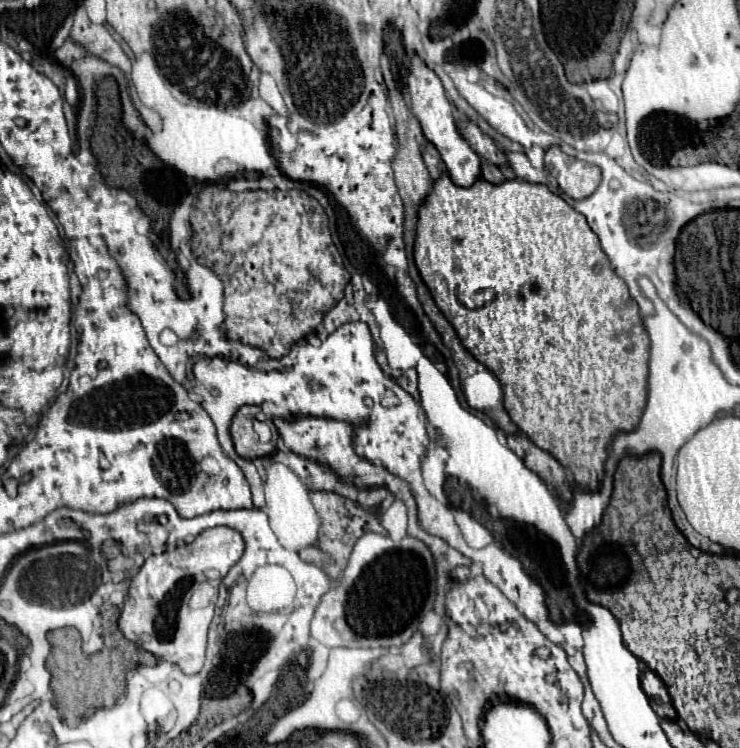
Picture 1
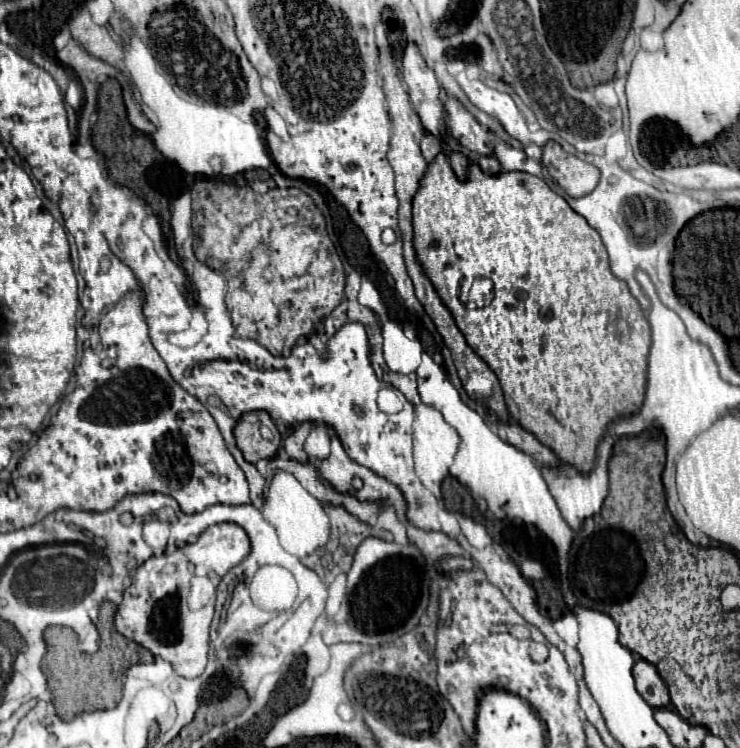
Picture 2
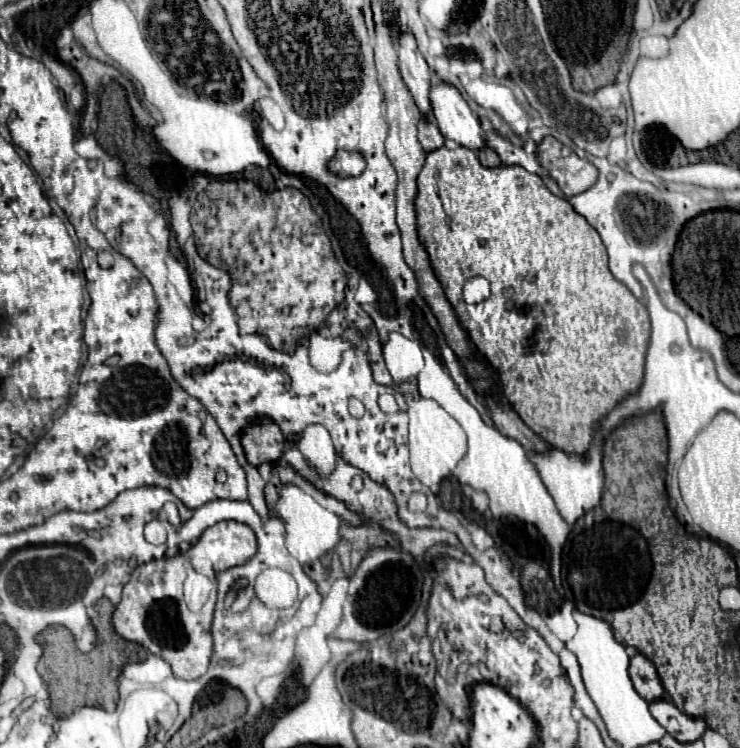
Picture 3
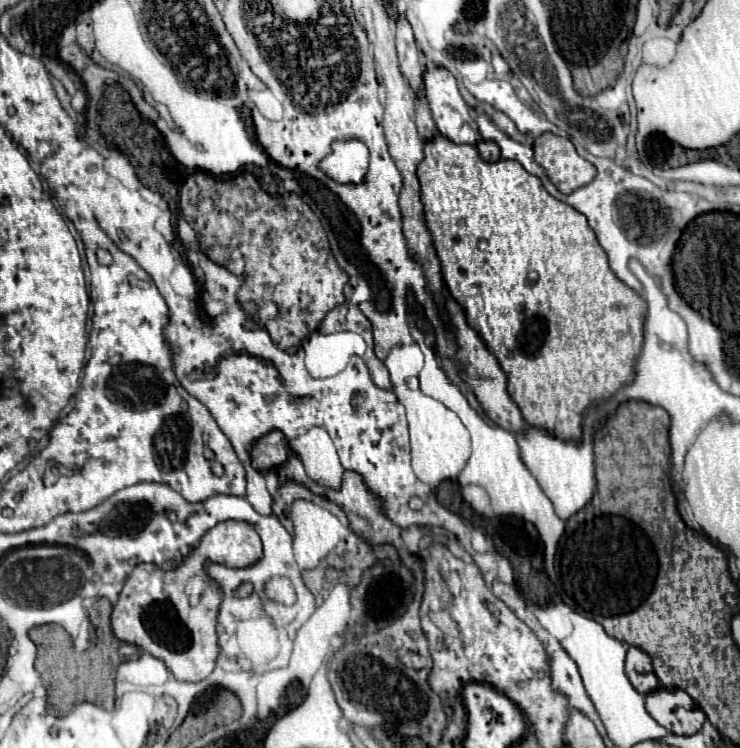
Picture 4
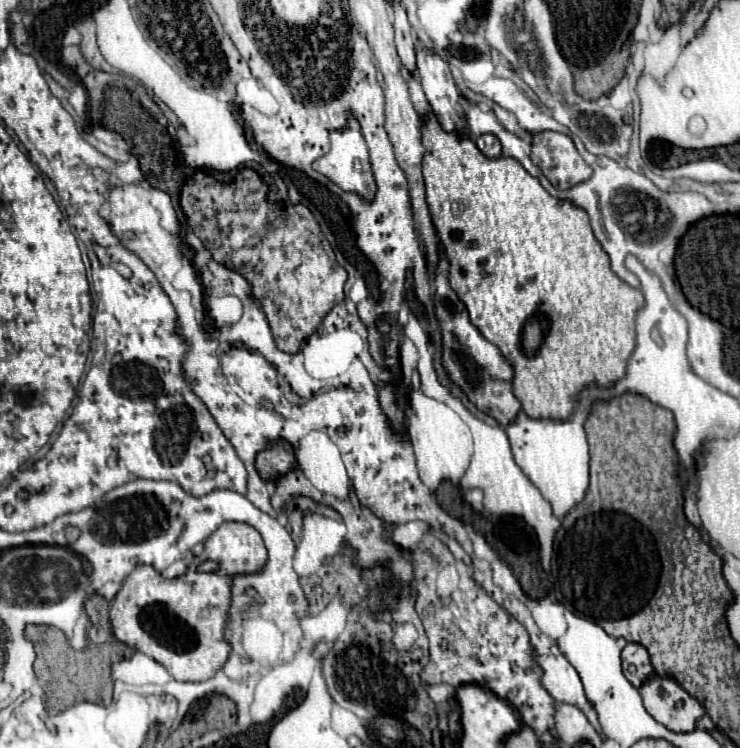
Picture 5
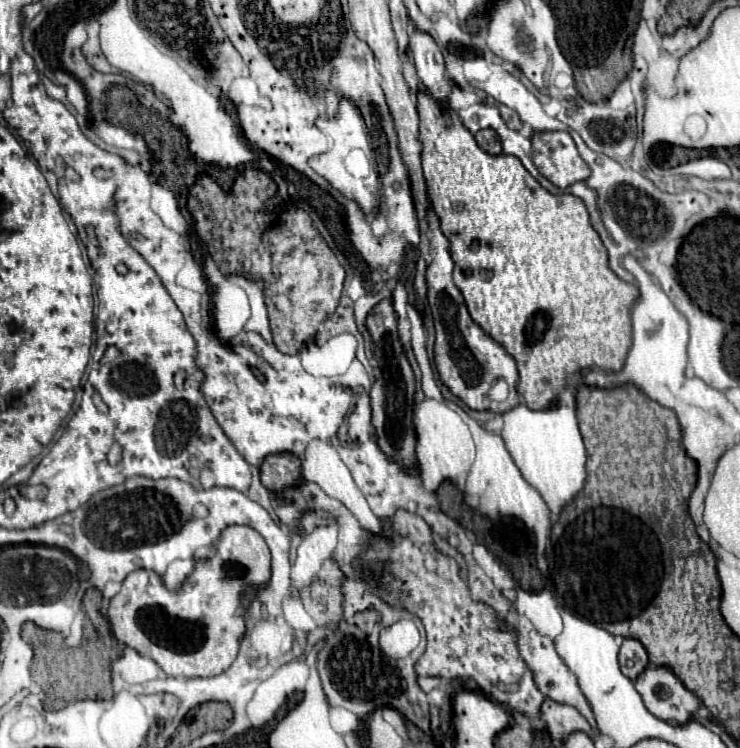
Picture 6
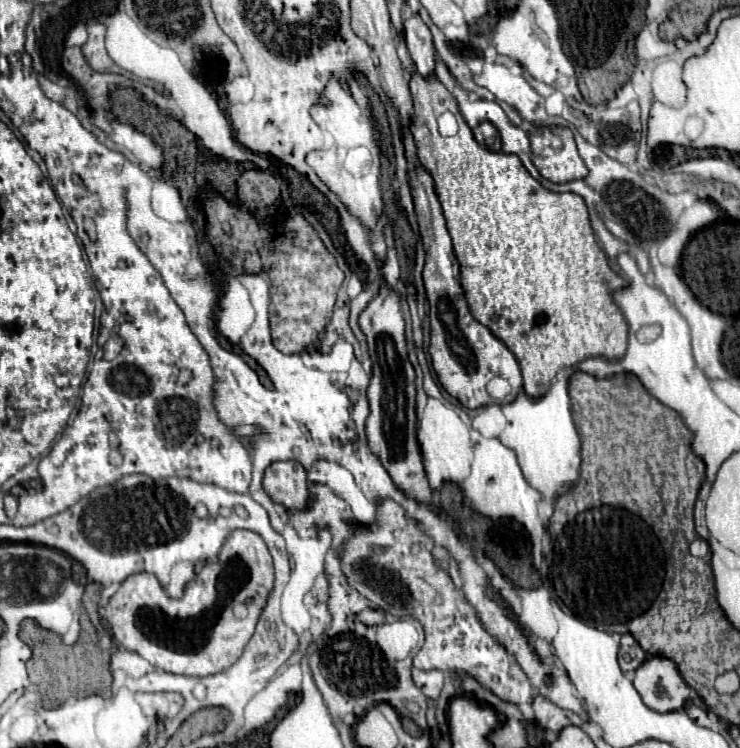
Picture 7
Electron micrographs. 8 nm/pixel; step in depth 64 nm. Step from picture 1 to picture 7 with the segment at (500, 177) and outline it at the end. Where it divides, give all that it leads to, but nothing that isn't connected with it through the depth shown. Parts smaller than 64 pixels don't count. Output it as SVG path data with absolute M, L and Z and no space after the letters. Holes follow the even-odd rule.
M488 122L480 124L478 128L474 128L474 138L476 138L476 142L478 142L480 146L484 146L484 148L488 148L488 150L492 150L492 152L500 152L500 150L502 150L500 134L498 134L498 130L496 130L492 124L488 124Z

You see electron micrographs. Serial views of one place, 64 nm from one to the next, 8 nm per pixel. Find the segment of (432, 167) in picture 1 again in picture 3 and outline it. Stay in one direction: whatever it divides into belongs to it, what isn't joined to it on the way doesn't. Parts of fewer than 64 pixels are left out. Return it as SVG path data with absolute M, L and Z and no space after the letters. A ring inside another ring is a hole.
M422 118L418 124L418 140L426 152L438 150L444 146L444 136L438 130L438 124L432 118Z

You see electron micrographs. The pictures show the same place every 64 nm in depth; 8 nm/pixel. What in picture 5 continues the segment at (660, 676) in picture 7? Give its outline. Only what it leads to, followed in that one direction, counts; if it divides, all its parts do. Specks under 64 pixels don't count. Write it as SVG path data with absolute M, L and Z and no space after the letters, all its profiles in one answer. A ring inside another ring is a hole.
M654 674L640 686L640 694L646 712L650 712L660 724L666 724L672 732L692 732L698 720L706 714L702 704L672 678L660 678Z

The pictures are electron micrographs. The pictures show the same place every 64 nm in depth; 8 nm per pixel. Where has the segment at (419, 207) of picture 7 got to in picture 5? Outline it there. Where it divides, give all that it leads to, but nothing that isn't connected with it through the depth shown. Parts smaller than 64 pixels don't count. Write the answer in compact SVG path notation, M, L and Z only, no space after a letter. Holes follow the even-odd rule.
M440 258L440 264L434 270L434 302L444 340L442 362L452 382L456 382L468 394L478 410L490 414L500 426L514 422L520 412L520 402L512 394L512 366L500 354L500 350L470 324L466 306L458 300L456 292L448 284L448 262L444 258Z

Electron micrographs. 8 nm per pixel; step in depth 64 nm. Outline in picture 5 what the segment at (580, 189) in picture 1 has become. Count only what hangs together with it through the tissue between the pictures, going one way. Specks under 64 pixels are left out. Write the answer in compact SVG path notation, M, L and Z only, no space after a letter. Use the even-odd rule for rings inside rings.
M534 134L530 158L558 190L572 188L592 176L592 168L582 160L572 138L566 134Z

